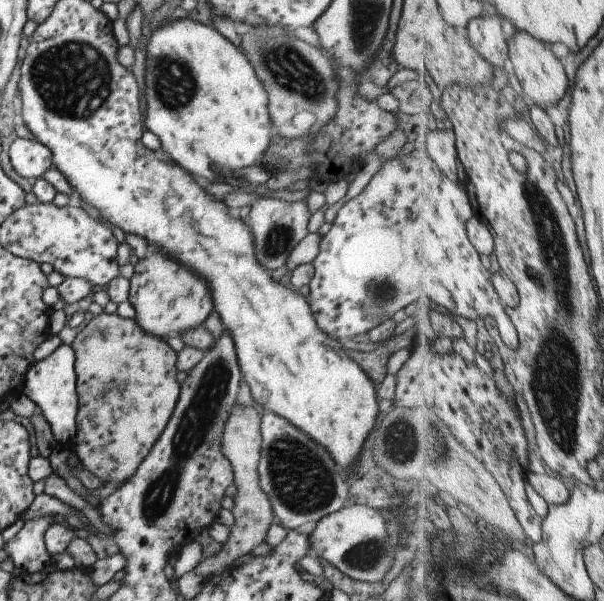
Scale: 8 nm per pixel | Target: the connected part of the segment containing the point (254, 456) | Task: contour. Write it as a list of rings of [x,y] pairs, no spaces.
[[[238,401],[233,407],[233,411],[227,417],[225,429],[223,429],[223,437],[221,437],[221,451],[227,457],[227,461],[231,463],[233,469],[233,485],[237,492],[233,497],[234,506],[231,510],[235,523],[229,527],[229,539],[222,543],[220,551],[209,557],[203,557],[193,567],[195,573],[209,577],[223,570],[231,568],[233,563],[251,553],[257,545],[265,543],[265,535],[271,524],[276,522],[275,517],[271,513],[271,503],[265,497],[265,492],[261,491],[259,485],[259,471],[257,465],[261,459],[261,414],[257,407],[253,405],[241,405]]]

